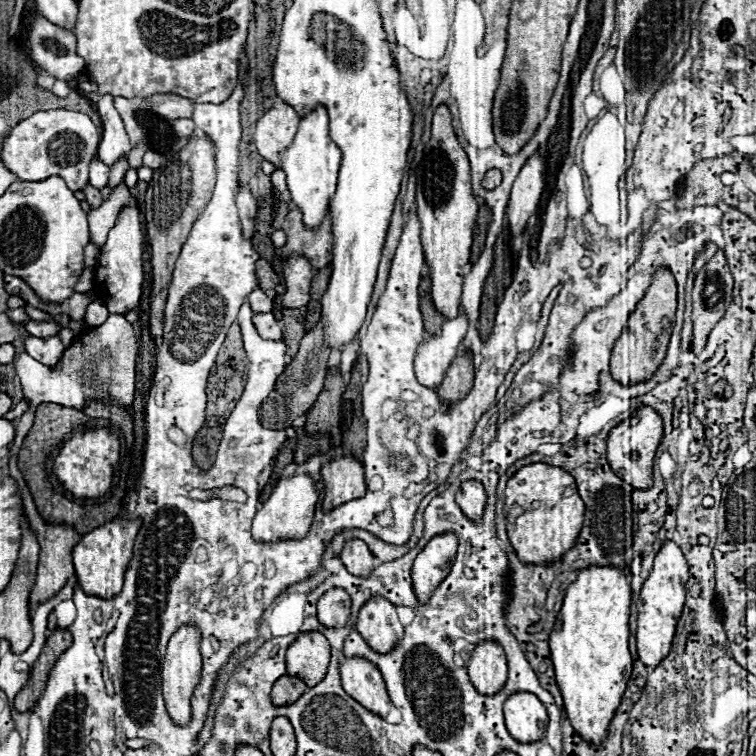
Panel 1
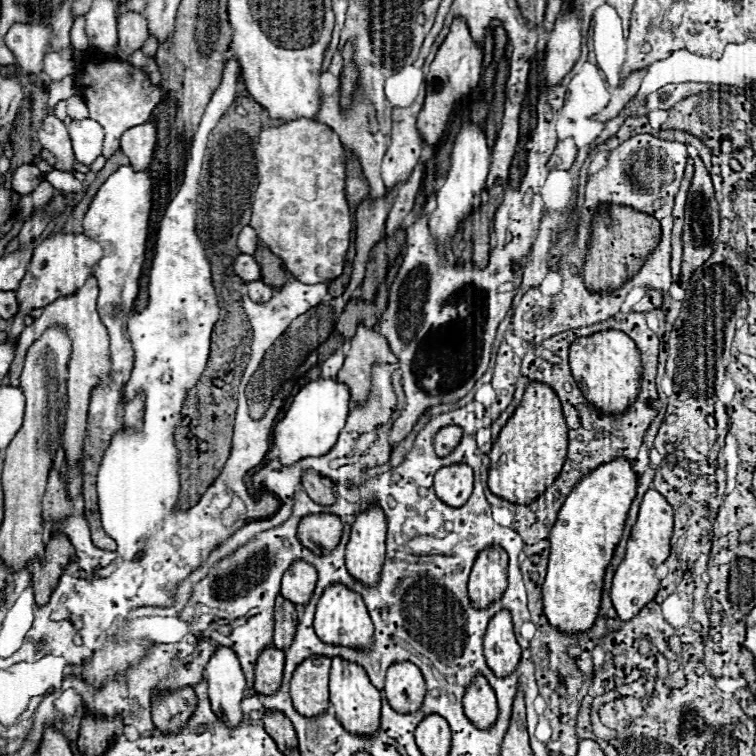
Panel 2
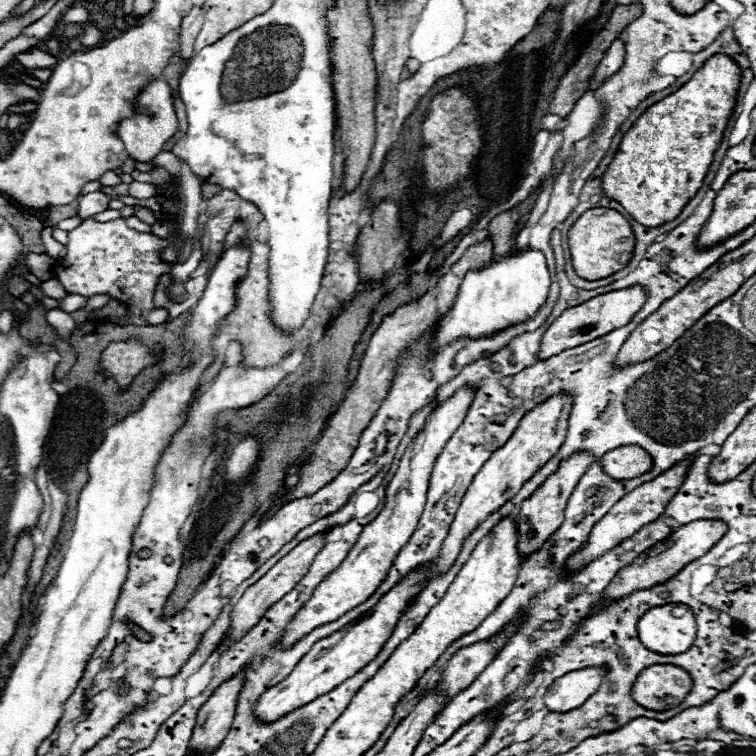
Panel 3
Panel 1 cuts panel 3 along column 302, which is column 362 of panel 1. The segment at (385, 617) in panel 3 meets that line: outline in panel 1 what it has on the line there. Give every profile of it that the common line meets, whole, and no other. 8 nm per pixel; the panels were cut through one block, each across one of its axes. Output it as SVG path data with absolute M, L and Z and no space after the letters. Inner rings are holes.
M342 656L340 658L340 676L342 686L348 696L360 702L364 708L386 716L390 710L390 698L386 694L386 684L376 664L366 658Z

